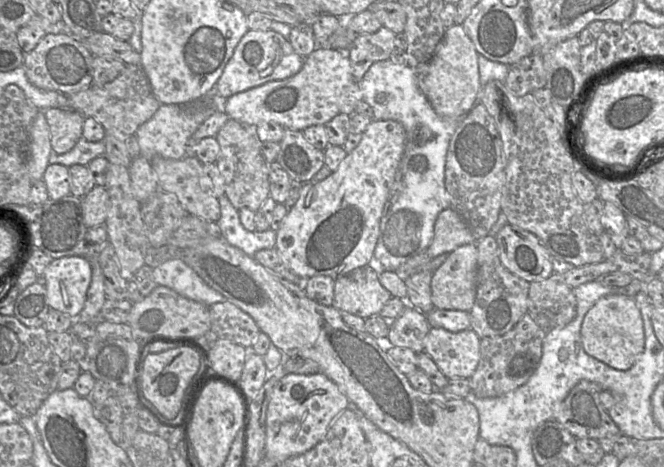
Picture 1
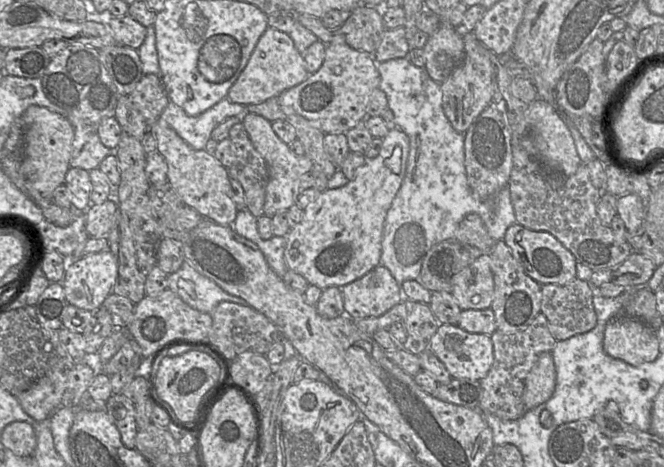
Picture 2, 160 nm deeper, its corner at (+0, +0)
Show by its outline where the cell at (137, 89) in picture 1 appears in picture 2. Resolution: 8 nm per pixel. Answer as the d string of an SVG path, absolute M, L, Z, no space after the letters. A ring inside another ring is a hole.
M154 74L143 75L130 96L150 127L170 101L161 78Z

